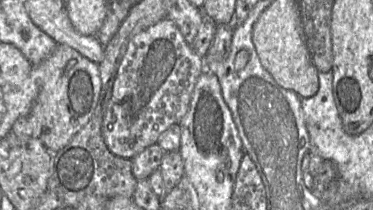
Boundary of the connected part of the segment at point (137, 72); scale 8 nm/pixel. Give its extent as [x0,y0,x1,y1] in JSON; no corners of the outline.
[102,17,203,160]

